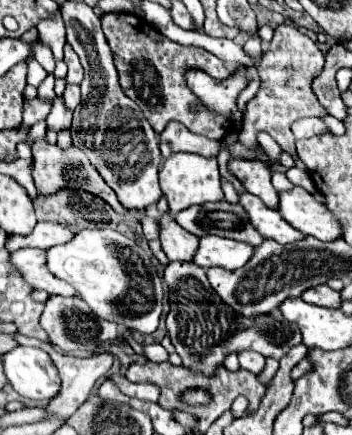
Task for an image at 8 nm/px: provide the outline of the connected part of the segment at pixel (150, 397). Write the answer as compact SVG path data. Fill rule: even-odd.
M120 377L118 387L124 395L144 399L144 401L158 401L158 397L160 397L160 389L154 383L132 383L132 381Z

